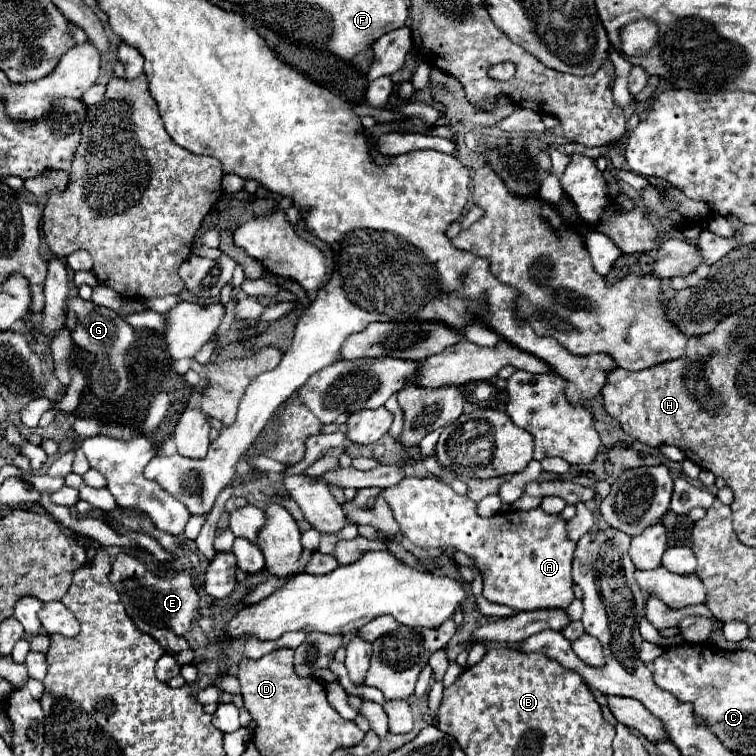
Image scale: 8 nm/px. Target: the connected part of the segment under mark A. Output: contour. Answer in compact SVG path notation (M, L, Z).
M407 477L403 483L383 491L383 499L391 505L399 531L411 543L421 549L455 547L457 551L469 555L475 567L483 575L483 597L493 603L513 607L515 611L531 609L565 609L573 601L573 579L571 563L575 553L575 543L567 535L567 521L561 515L549 515L541 507L529 511L509 511L491 517L481 517L477 513L477 503L467 495L457 495L449 485L439 479L419 479Z

